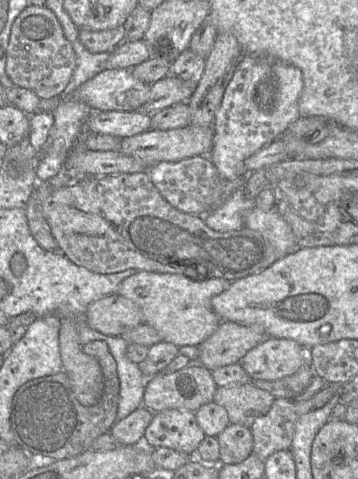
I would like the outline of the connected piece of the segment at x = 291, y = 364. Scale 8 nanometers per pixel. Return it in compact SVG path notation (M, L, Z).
M268 337L238 362L252 380L274 381L295 373L307 361L307 349L292 339Z

